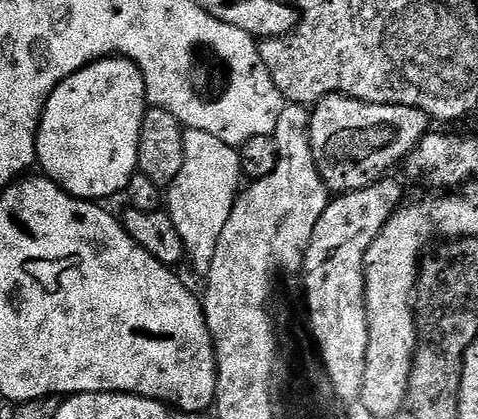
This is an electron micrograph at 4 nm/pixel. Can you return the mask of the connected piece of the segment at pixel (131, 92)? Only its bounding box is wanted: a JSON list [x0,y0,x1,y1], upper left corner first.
[37,58,147,203]

